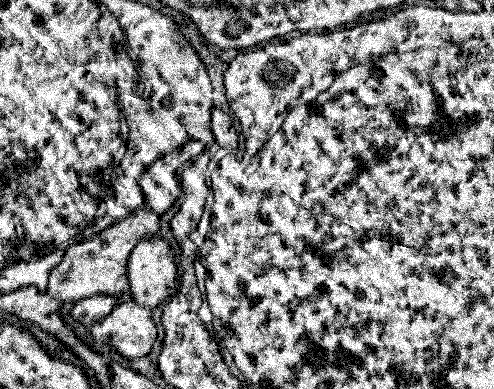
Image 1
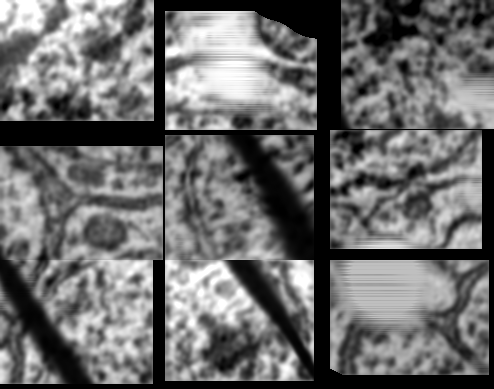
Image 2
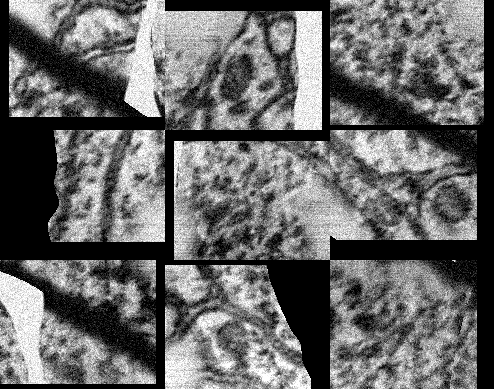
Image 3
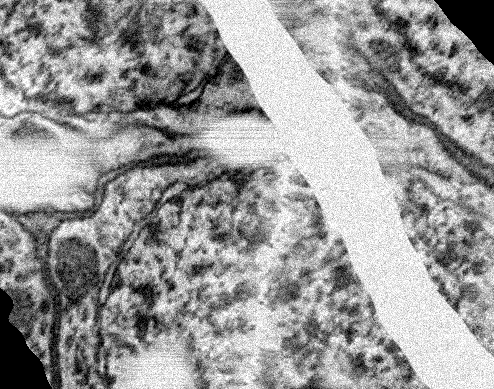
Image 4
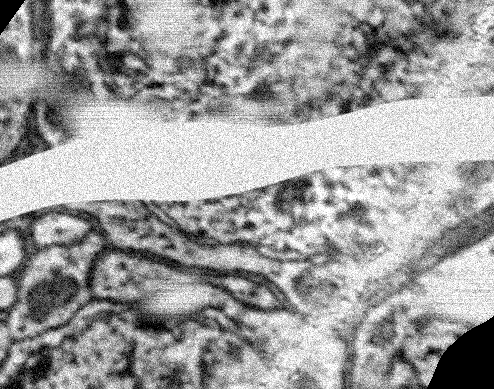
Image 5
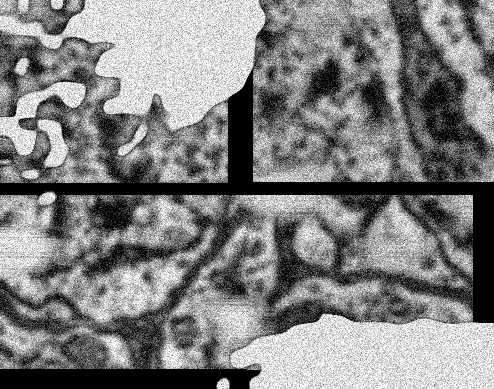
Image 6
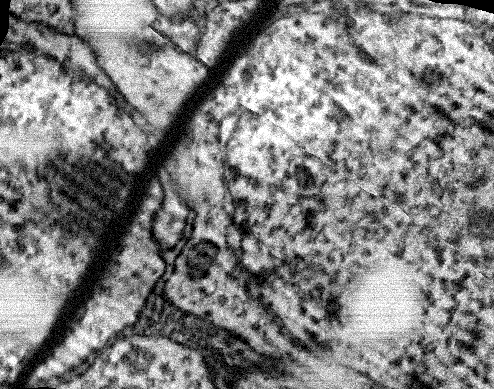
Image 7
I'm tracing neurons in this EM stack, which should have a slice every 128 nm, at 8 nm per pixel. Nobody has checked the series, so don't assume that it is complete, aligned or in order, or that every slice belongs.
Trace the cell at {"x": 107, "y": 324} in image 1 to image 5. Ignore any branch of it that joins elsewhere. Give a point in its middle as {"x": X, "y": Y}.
{"x": 3, "y": 254}

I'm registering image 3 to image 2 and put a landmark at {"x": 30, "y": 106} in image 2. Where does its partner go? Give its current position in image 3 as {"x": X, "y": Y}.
{"x": 447, "y": 331}

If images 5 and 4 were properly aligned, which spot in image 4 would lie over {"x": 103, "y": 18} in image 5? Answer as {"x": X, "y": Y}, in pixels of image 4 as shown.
{"x": 106, "y": 370}

